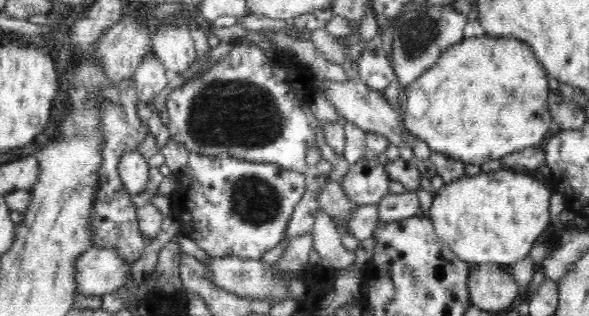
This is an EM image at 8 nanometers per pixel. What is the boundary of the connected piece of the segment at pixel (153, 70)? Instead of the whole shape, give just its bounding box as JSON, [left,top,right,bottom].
[132,56,167,103]

